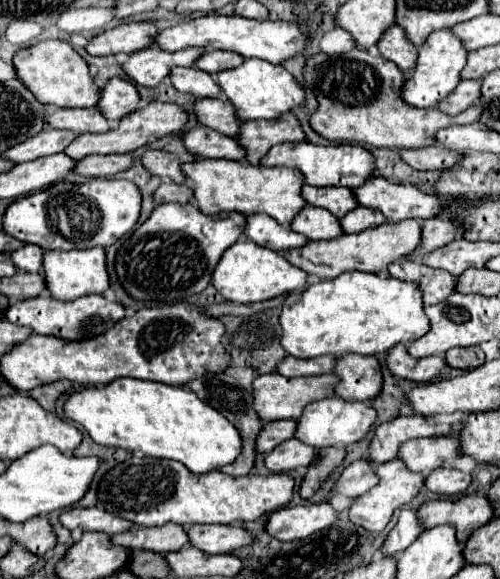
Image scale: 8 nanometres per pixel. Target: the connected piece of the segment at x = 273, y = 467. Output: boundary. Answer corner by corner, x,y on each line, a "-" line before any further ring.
288,439
280,443
276,449
272,449
264,463
272,473
280,471
292,471
300,465
310,465
310,461
318,459
318,449
310,449
310,445
302,445
298,439

